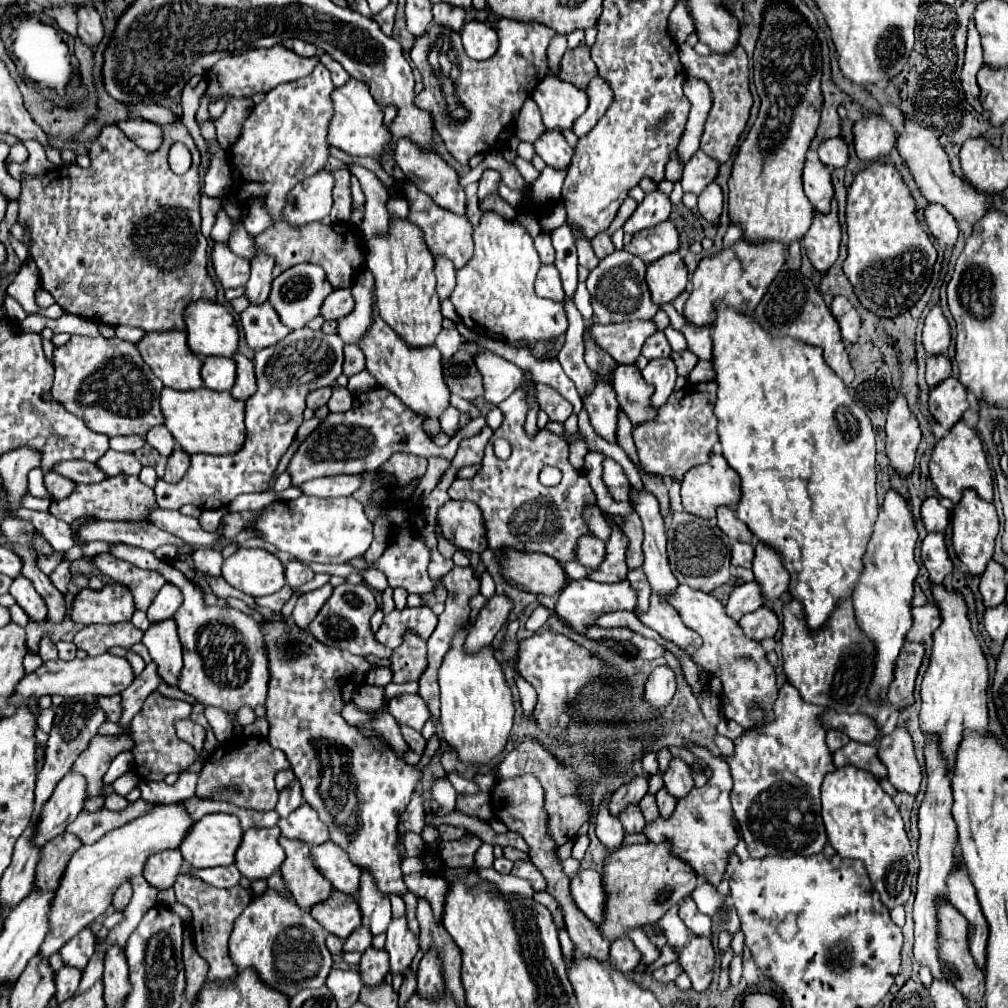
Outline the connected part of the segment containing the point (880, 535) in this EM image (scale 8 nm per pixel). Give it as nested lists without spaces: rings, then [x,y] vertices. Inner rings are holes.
[[[888,489],[884,493],[884,501],[878,511],[878,519],[874,523],[870,543],[862,557],[864,569],[852,593],[858,625],[876,645],[876,673],[868,691],[868,697],[872,701],[878,701],[882,689],[890,685],[896,657],[902,649],[904,635],[912,623],[912,595],[914,595],[914,579],[918,575],[918,565],[914,561],[916,541],[918,541],[918,531],[914,527],[914,517],[910,513],[908,501],[898,491]]]

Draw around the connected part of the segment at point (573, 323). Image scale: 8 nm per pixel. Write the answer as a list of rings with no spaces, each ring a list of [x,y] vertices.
[[[564,301],[564,309],[568,315],[568,331],[566,331],[566,343],[562,347],[562,351],[558,353],[558,361],[564,369],[564,373],[576,383],[578,395],[588,395],[586,391],[590,391],[594,387],[594,375],[592,371],[586,367],[584,363],[584,329],[586,323],[580,315],[580,311],[576,309],[574,301]]]

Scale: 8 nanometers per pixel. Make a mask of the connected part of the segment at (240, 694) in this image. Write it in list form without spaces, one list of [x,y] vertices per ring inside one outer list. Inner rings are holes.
[[[116,543],[112,547],[112,555],[116,559],[128,561],[134,567],[162,573],[166,581],[178,585],[180,591],[184,593],[184,603],[178,609],[178,615],[174,615],[180,629],[178,633],[180,633],[182,653],[184,653],[184,667],[178,677],[180,691],[194,695],[202,705],[222,707],[230,719],[244,705],[248,707],[264,705],[266,689],[270,681],[270,669],[268,669],[262,629],[250,615],[234,607],[206,605],[204,593],[196,583],[188,581],[170,563],[156,559],[146,549],[132,547],[126,543]]]

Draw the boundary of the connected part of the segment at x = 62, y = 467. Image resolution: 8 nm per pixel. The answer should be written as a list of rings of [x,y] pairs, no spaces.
[[[62,461],[62,463],[56,463],[52,471],[66,475],[66,479],[74,483],[98,483],[106,479],[106,475],[102,475],[102,471],[98,471],[94,463],[82,463],[82,461]]]

